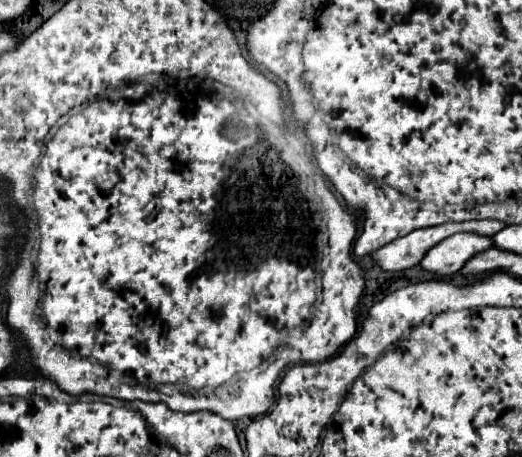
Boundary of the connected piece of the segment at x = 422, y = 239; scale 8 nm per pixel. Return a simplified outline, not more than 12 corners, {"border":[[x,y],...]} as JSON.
{"border":[[498,220],[446,222],[414,230],[372,252],[386,272],[416,266],[424,252],[456,232],[494,236]]}

